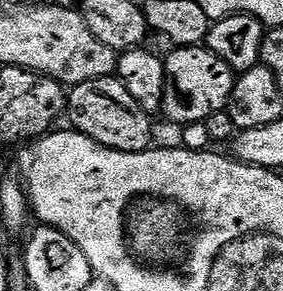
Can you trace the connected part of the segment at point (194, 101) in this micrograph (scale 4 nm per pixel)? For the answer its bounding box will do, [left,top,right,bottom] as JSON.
[162,45,236,127]

